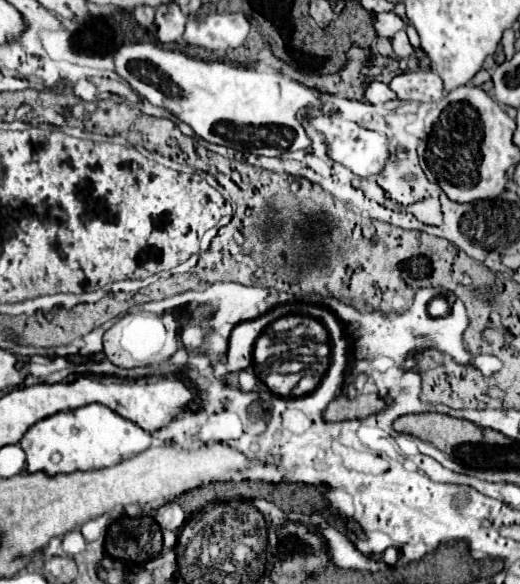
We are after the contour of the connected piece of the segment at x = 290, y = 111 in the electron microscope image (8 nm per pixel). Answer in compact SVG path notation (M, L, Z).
M131 42L123 44L113 52L115 72L129 82L129 86L157 108L165 108L175 114L181 122L189 124L205 142L221 144L239 152L253 152L255 156L279 156L283 152L295 152L309 148L309 138L297 120L301 108L319 108L321 102L315 90L287 78L285 74L257 72L245 66L233 66L225 62L205 62L191 58L183 52L169 52L151 42Z

